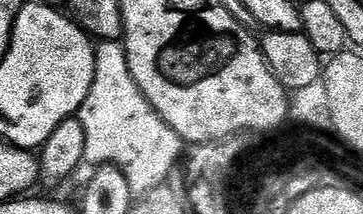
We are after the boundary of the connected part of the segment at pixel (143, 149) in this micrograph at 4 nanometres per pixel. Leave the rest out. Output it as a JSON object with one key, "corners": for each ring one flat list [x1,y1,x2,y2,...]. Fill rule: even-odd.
{"corners":[[99,42,94,56,96,73,92,89,77,113,84,127,85,162,118,167,128,181,131,196,141,197,163,186,176,171,184,154,184,141,155,113,136,85,121,42]]}

